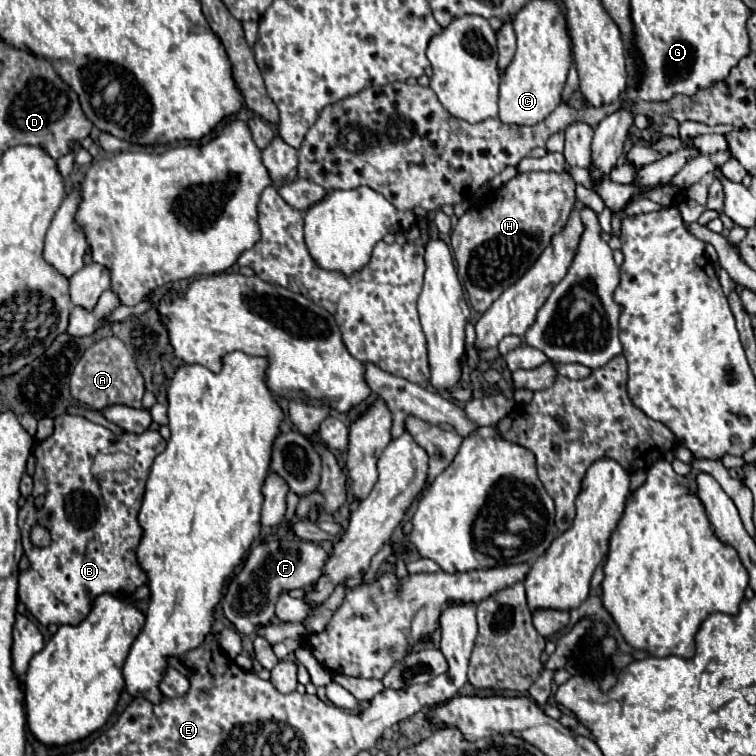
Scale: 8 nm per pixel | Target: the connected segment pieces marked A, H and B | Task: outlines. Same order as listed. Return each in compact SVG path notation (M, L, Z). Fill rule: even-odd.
M116 335L104 337L96 341L90 349L84 351L82 359L76 363L72 375L70 375L70 395L96 411L102 411L104 407L114 405L126 405L140 409L140 401L144 395L144 381L140 371L134 365L134 353L128 345L124 345Z
M520 173L502 187L482 195L482 203L470 207L458 219L450 245L458 279L464 283L472 309L478 313L488 311L502 291L532 267L552 235L564 227L576 203L574 185L568 173Z
M60 415L54 419L54 433L44 439L36 447L36 473L34 473L34 491L26 499L26 505L20 509L18 515L18 527L22 533L22 547L30 561L26 571L20 571L20 585L18 585L18 597L26 605L26 609L36 617L38 623L50 625L76 625L86 619L86 615L92 611L92 605L96 597L110 593L120 597L130 597L136 587L146 583L144 571L138 567L136 561L136 547L142 537L142 527L138 525L138 511L144 497L146 479L150 473L150 465L164 451L166 441L160 437L158 431L148 429L142 435L132 435L132 447L118 439L110 429L96 425L88 421L82 415ZM98 453L128 453L136 459L132 469L120 471L120 473L104 473L102 475L102 487L100 479L90 473L92 459ZM44 495L44 507L40 511L34 509L34 497ZM34 523L44 525L52 533L52 545L38 549L30 543L30 529Z

